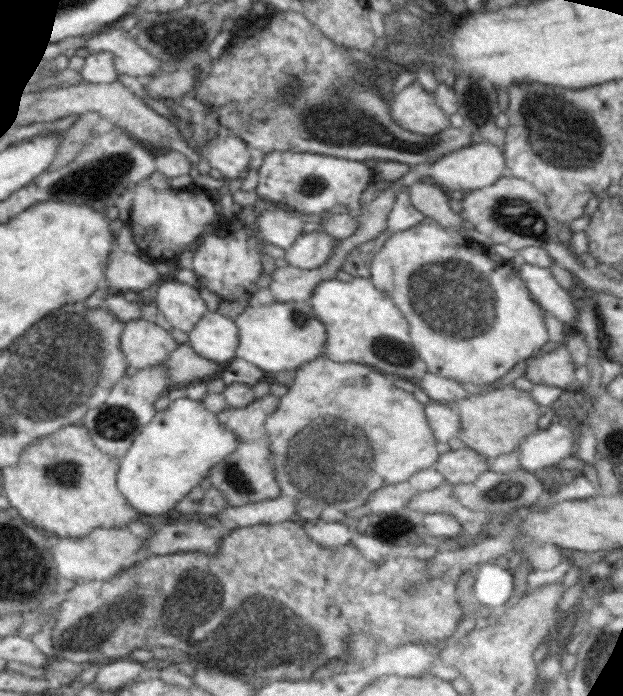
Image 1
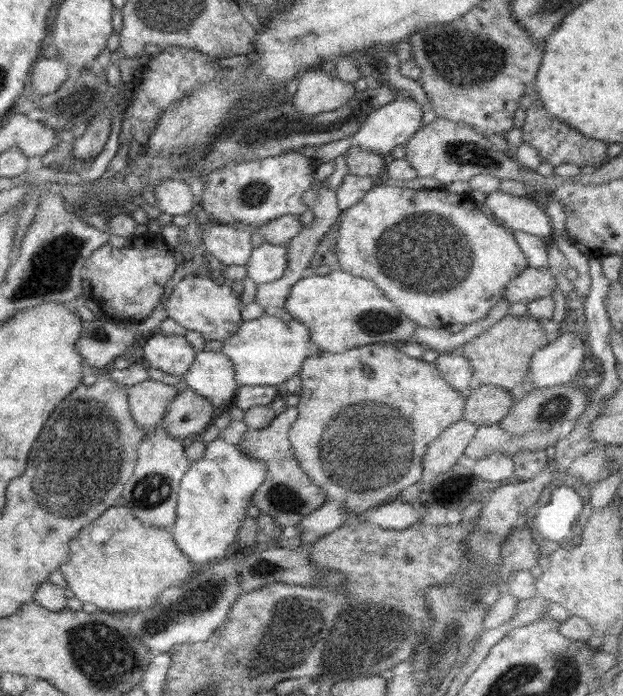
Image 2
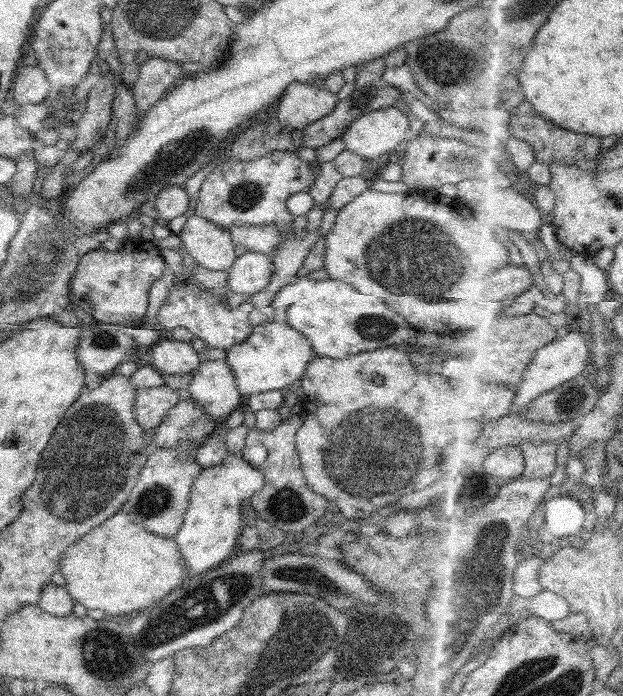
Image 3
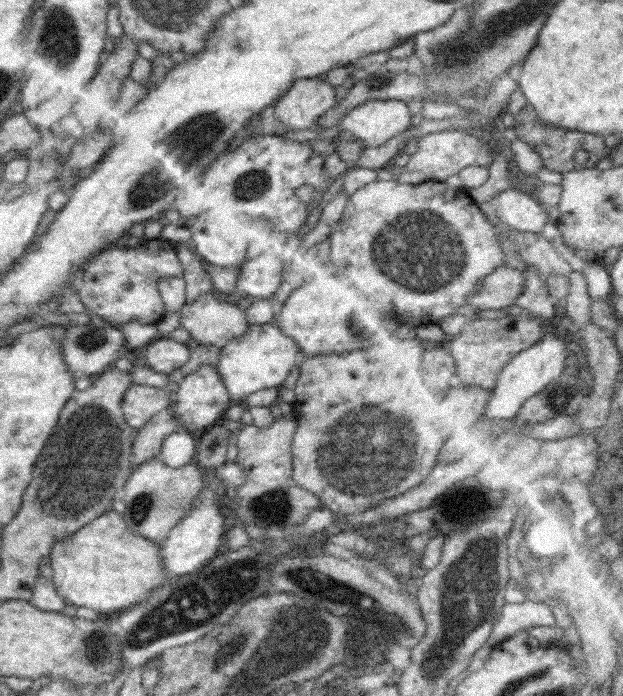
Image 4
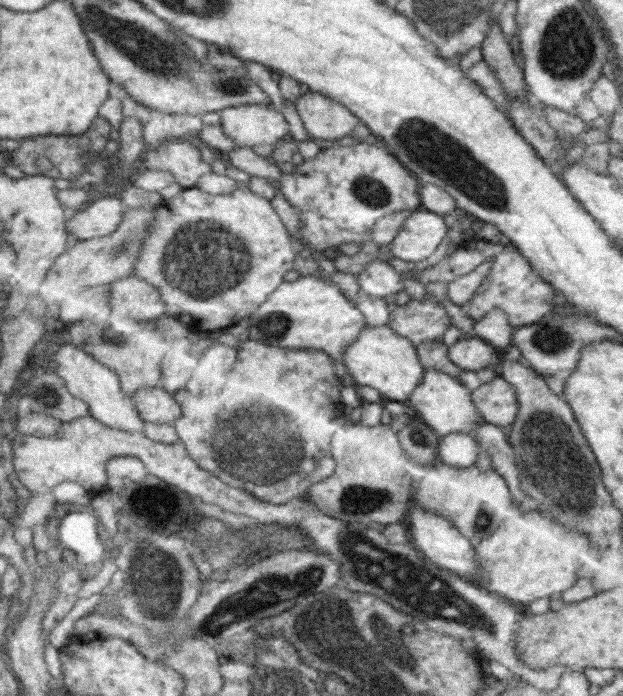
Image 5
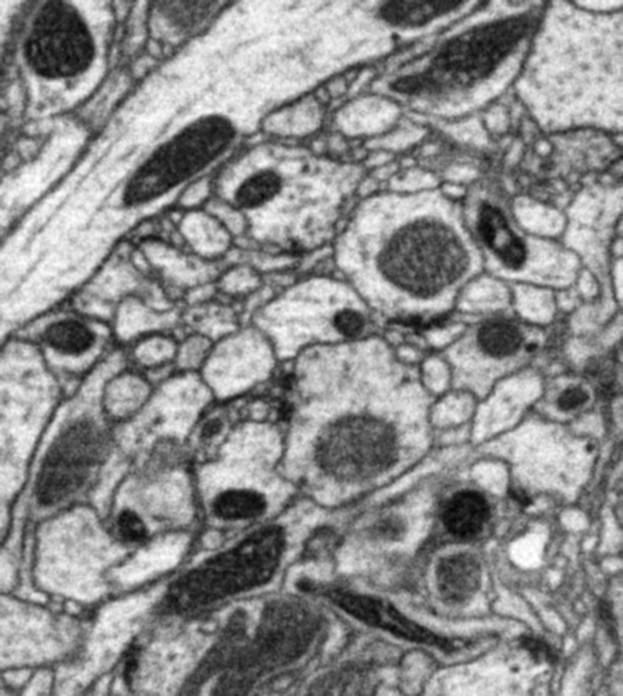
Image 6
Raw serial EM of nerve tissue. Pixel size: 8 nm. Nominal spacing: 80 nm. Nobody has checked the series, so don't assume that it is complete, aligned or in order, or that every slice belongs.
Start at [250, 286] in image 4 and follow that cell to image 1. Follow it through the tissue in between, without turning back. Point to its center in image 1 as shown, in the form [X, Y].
[311, 250]

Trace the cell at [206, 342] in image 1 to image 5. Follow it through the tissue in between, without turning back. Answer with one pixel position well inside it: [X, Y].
[443, 404]

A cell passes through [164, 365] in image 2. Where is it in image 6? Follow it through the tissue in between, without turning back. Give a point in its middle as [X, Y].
[156, 350]

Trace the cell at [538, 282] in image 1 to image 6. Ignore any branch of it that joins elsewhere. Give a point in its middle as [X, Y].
[535, 215]

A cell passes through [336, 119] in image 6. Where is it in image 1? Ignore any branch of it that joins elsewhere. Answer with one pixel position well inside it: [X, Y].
[481, 165]

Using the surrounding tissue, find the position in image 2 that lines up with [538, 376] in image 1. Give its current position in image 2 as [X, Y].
[533, 293]

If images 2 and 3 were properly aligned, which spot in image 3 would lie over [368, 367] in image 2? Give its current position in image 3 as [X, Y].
[377, 372]

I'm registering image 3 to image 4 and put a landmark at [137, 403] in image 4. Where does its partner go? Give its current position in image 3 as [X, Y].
[141, 403]

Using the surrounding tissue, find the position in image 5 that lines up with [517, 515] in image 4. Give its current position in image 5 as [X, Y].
[105, 508]

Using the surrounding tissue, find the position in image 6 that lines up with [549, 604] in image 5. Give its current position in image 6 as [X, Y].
[67, 607]

